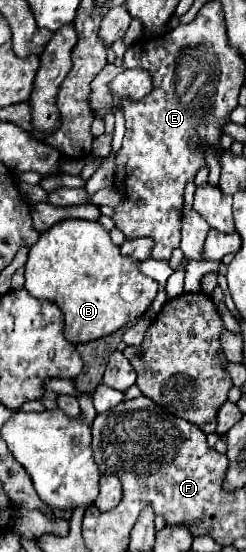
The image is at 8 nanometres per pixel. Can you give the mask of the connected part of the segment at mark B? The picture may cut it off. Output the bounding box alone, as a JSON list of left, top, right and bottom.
[24,219,158,345]

